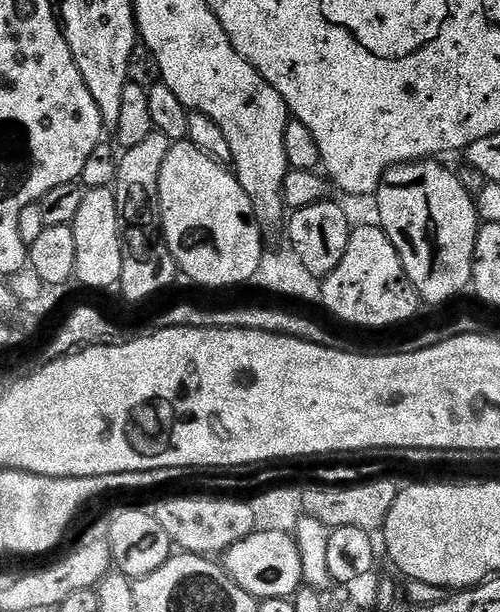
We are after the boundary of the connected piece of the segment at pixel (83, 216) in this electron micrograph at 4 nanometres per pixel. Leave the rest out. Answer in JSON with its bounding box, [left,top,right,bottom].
[70,188,123,290]

